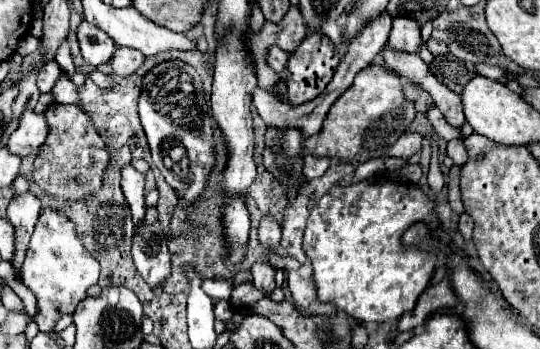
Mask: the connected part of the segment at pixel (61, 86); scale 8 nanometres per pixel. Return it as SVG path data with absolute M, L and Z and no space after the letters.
M61 72L50 93L56 103L80 106L77 87L63 72Z

